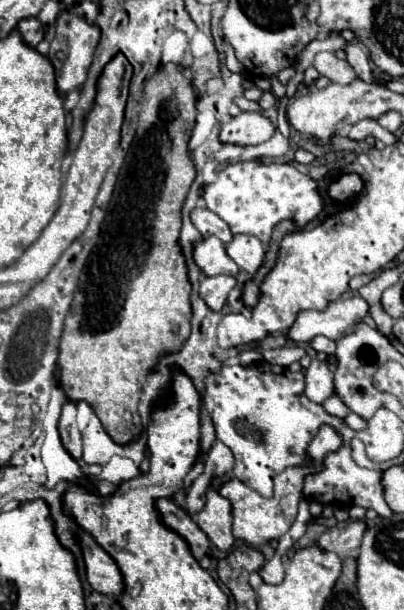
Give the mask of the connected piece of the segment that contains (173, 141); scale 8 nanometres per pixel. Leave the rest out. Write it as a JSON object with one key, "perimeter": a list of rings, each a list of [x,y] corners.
{"perimeter":[[[164,64],[144,86],[144,100],[140,100],[140,118],[134,142],[126,154],[126,162],[120,170],[114,196],[108,206],[108,214],[102,226],[124,226],[104,228],[90,254],[84,272],[74,294],[72,308],[64,322],[60,340],[60,386],[66,396],[74,402],[86,400],[98,414],[104,430],[118,444],[130,442],[142,432],[142,420],[138,414],[138,400],[142,378],[156,366],[160,354],[176,352],[190,336],[190,280],[188,266],[178,244],[182,228],[182,204],[196,178],[196,168],[188,150],[190,130],[196,120],[196,90],[190,80],[182,74],[178,64]]]}

